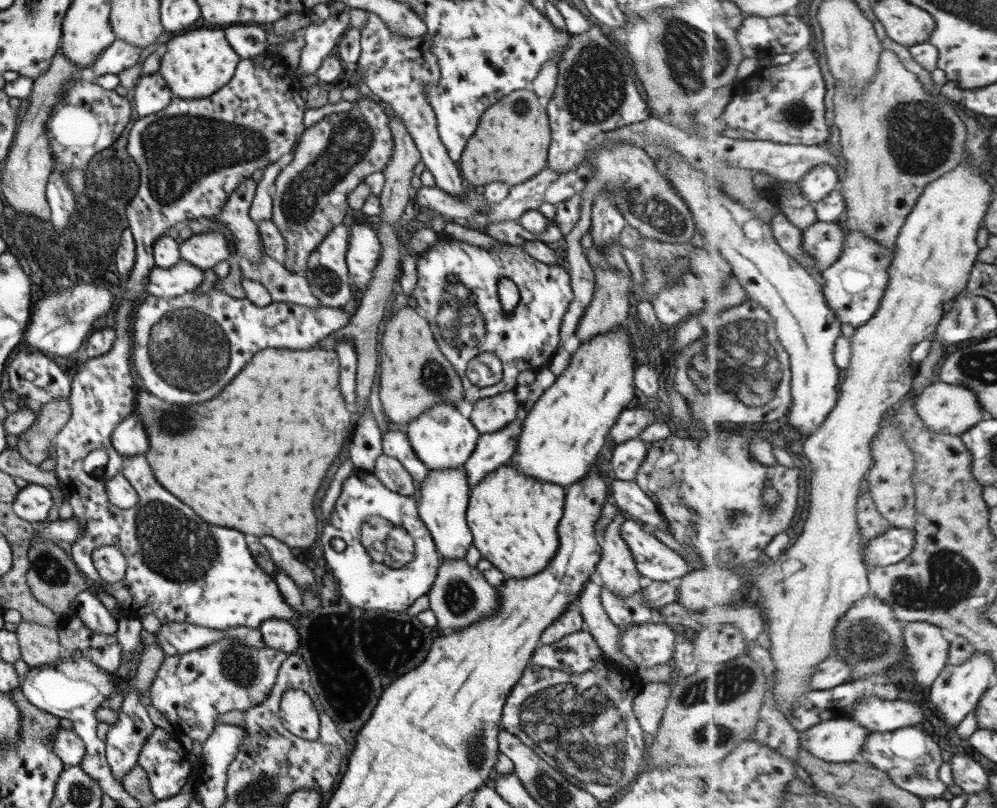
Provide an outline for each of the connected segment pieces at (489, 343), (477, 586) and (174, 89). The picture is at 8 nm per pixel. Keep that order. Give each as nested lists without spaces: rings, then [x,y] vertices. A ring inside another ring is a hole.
[[[438,232],[437,242],[417,256],[415,265],[416,284],[409,298],[416,301],[417,311],[427,319],[439,352],[452,364],[454,372],[459,376],[465,401],[473,405],[480,398],[511,391],[517,384],[518,373],[547,366],[556,351],[562,316],[572,298],[571,284],[565,268],[557,264],[542,264],[530,258],[520,246],[504,244],[501,249],[484,250]],[[501,278],[513,281],[520,297],[518,304],[507,312],[502,310],[496,294],[497,281]],[[483,351],[497,356],[502,367],[502,378],[490,387],[479,388],[469,383],[465,372],[469,360]]]
[[[464,559],[440,560],[435,580],[426,594],[429,610],[436,618],[436,626],[443,632],[463,630],[479,620],[493,616],[499,610],[499,595],[494,586],[477,572],[476,566],[469,566]]]
[[[223,28],[193,30],[175,34],[164,44],[165,53],[160,57],[158,73],[165,79],[173,96],[180,99],[201,99],[213,94],[233,76],[239,56],[225,39]]]

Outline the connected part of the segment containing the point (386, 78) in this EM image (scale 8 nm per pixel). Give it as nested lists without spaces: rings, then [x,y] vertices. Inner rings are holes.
[[[367,10],[365,13],[367,24],[360,28],[360,53],[352,65],[353,73],[387,104],[390,112],[401,119],[419,151],[420,161],[435,180],[434,187],[453,198],[463,198],[466,189],[461,185],[461,173],[439,140],[435,113],[425,97],[425,86],[435,86],[440,73],[437,58],[429,52],[431,40],[428,39],[428,34],[411,39],[402,38],[391,33],[382,20],[379,20],[379,16]]]

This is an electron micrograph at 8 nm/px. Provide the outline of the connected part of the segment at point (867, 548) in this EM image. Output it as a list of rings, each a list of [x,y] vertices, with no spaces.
[[[893,528],[883,535],[875,537],[864,546],[866,566],[879,568],[891,566],[905,560],[915,549],[916,534],[905,528]]]

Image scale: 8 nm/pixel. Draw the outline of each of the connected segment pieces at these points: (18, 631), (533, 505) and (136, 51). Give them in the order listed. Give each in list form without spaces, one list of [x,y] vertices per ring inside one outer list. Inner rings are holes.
[[[20,621],[14,630],[19,650],[20,659],[29,668],[43,664],[51,666],[63,658],[63,649],[57,638],[57,630],[39,624]]]
[[[508,462],[493,469],[493,472],[487,472],[485,478],[481,478],[473,488],[468,488],[468,497],[465,520],[472,534],[472,544],[479,551],[481,559],[489,560],[505,579],[519,580],[533,576],[549,564],[559,546],[556,528],[563,511],[564,487],[523,476]]]
[[[115,39],[93,59],[90,69],[95,76],[117,74],[121,70],[133,66],[137,62],[140,52],[141,48]]]

